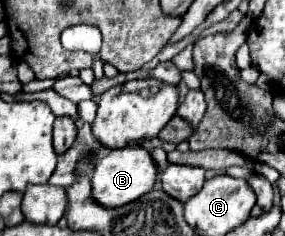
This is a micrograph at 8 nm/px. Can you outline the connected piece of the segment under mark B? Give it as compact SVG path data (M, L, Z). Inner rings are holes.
M141 144L109 150L107 156L97 160L97 166L93 170L93 178L91 178L93 198L103 206L123 206L127 202L133 202L155 186L157 172L159 172L159 166L155 164L151 152Z

